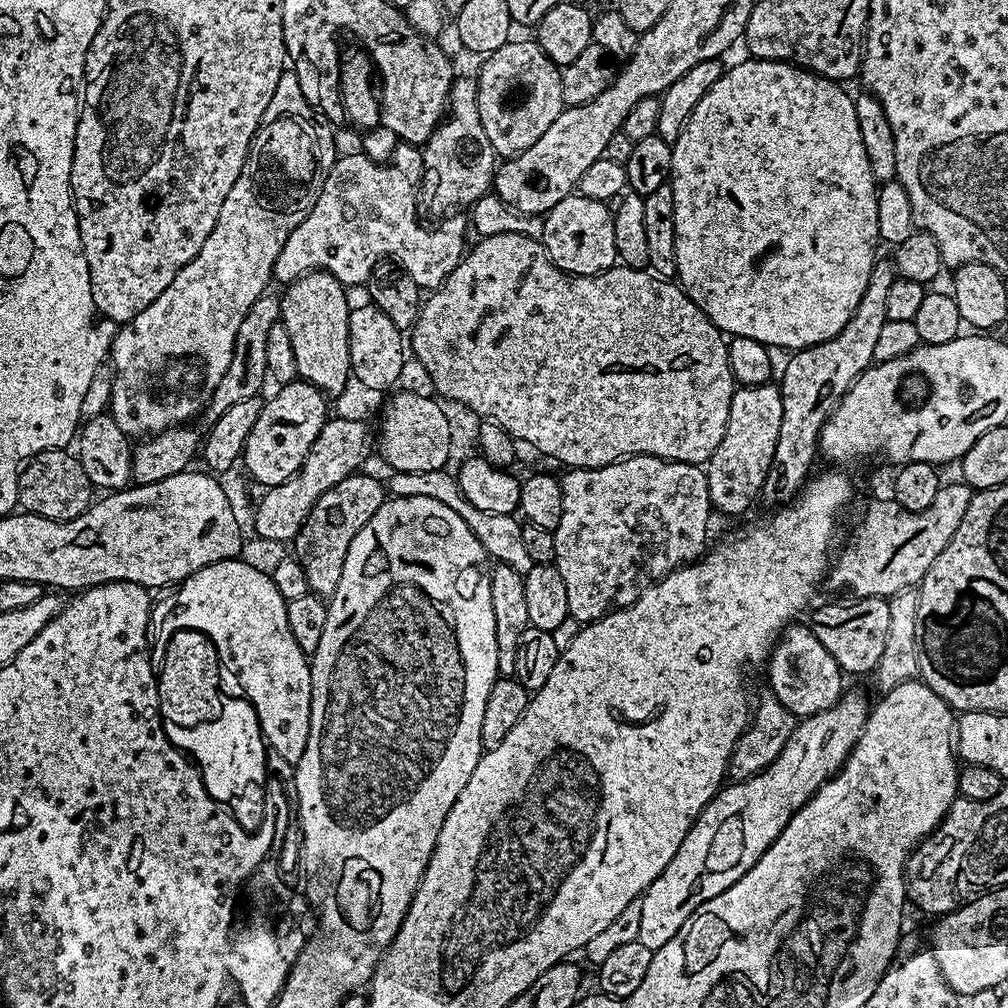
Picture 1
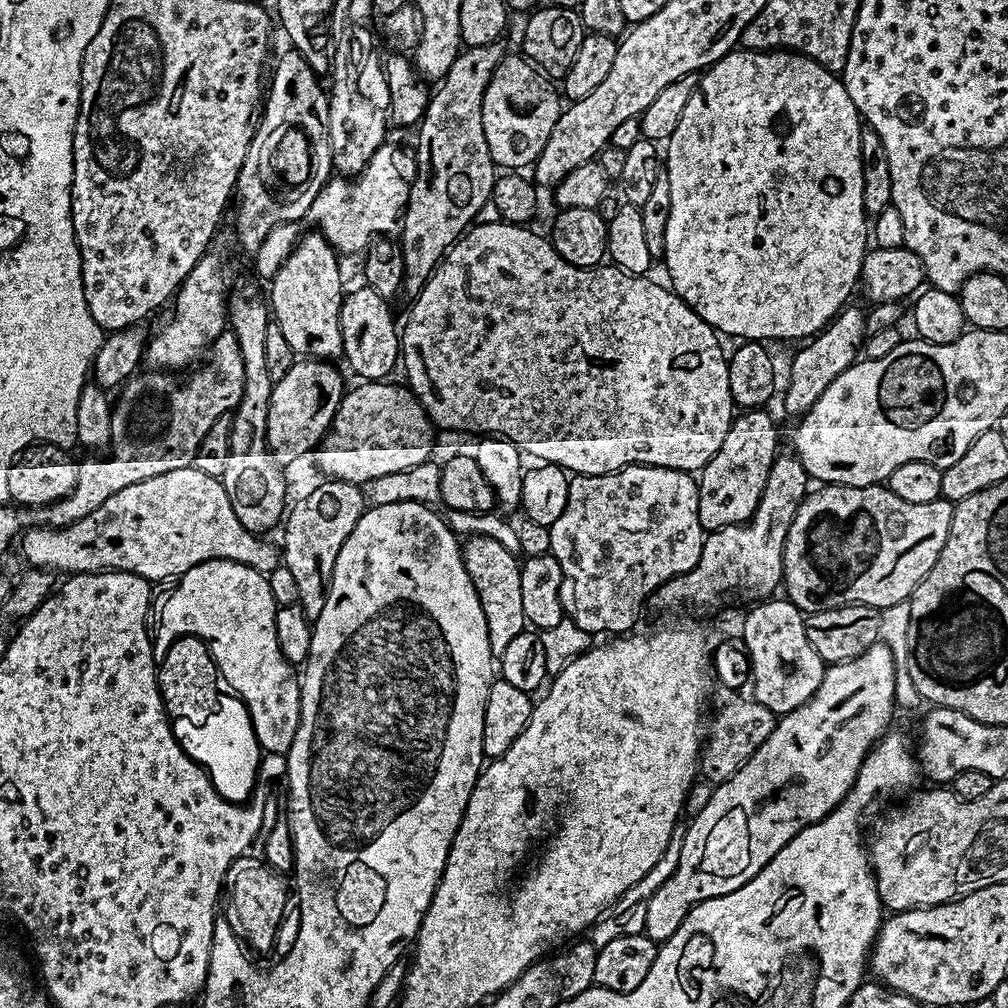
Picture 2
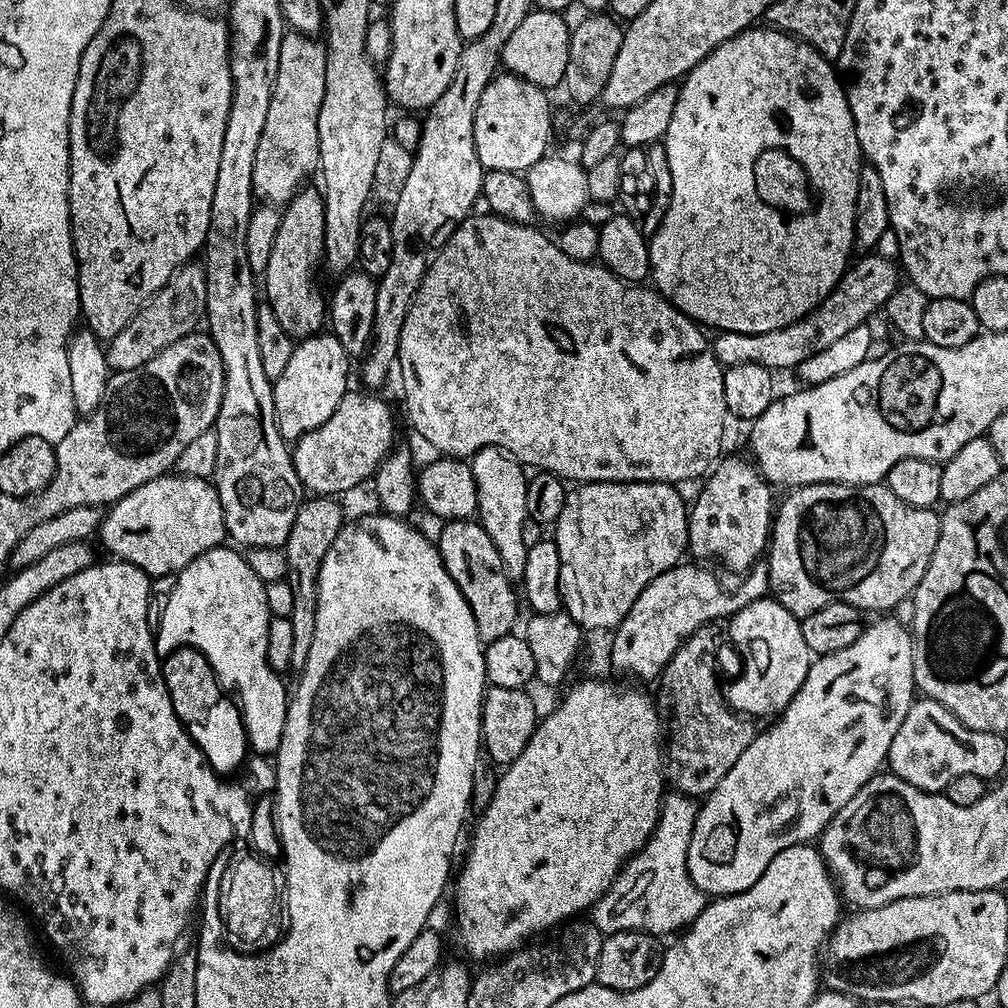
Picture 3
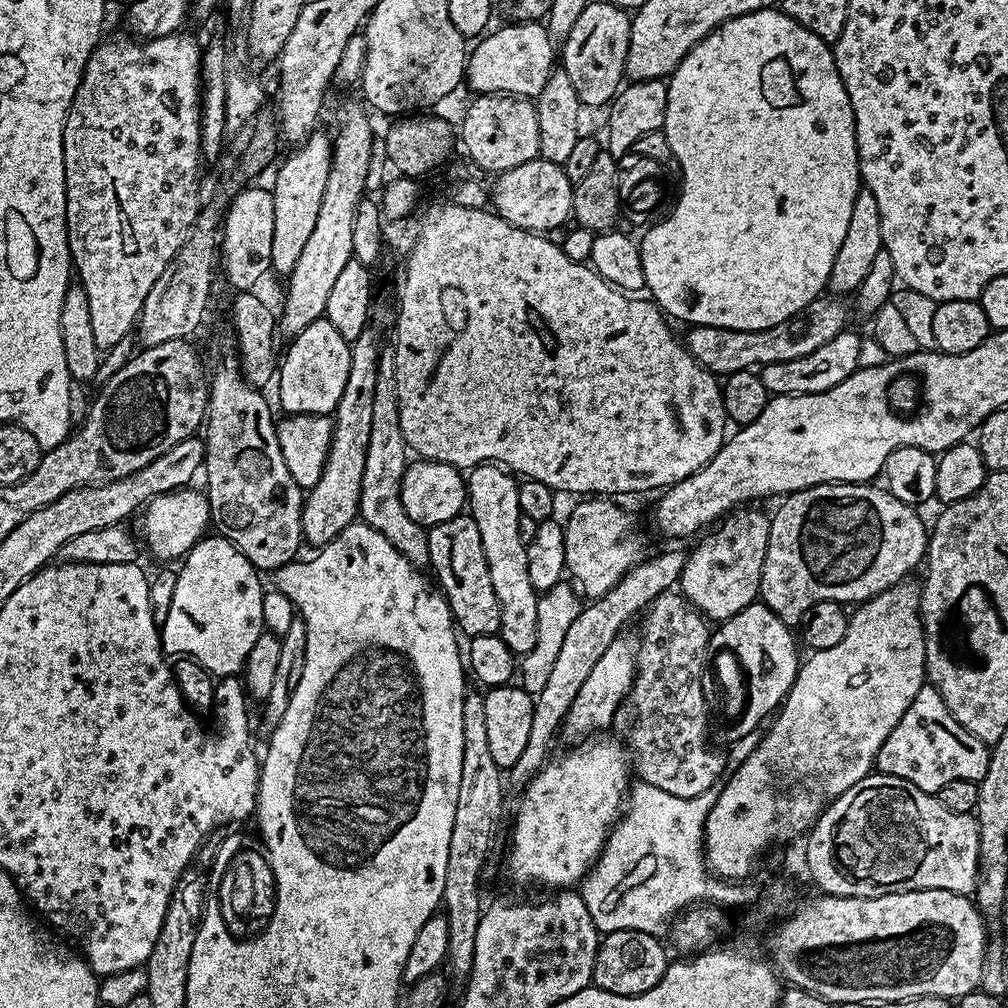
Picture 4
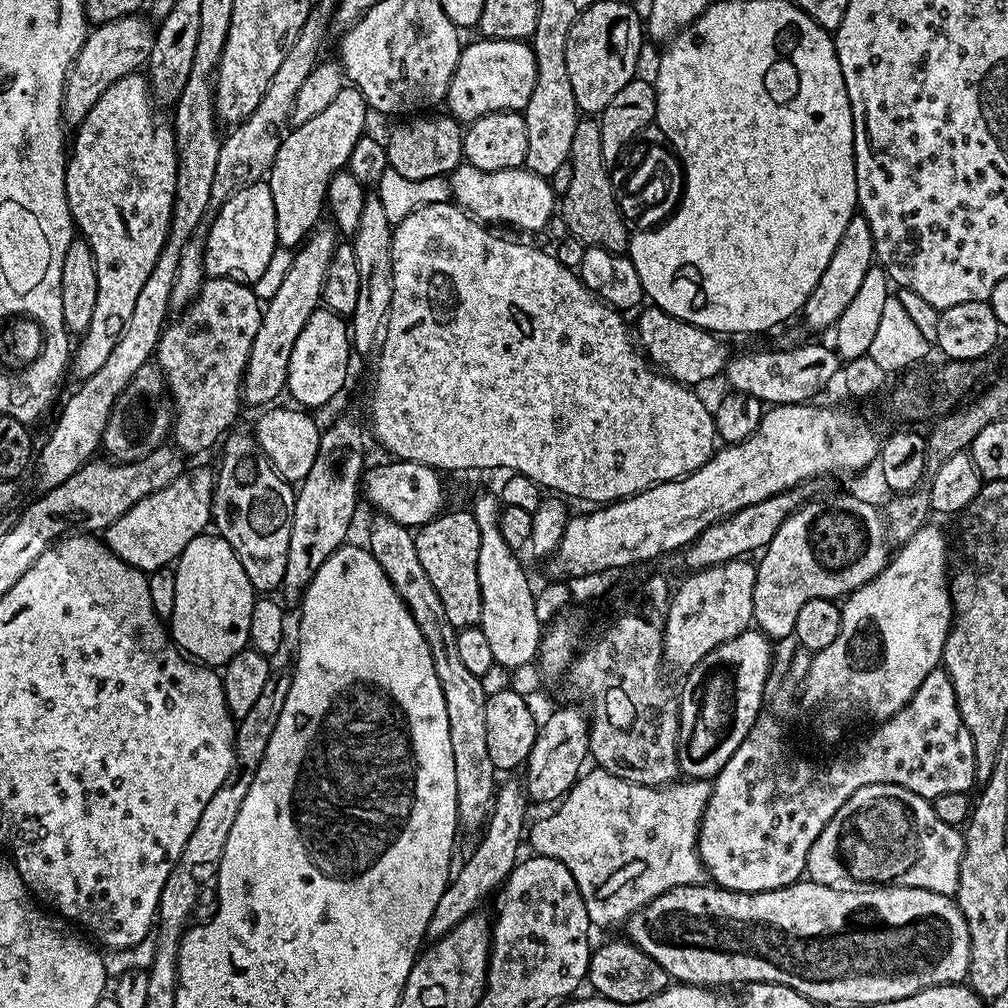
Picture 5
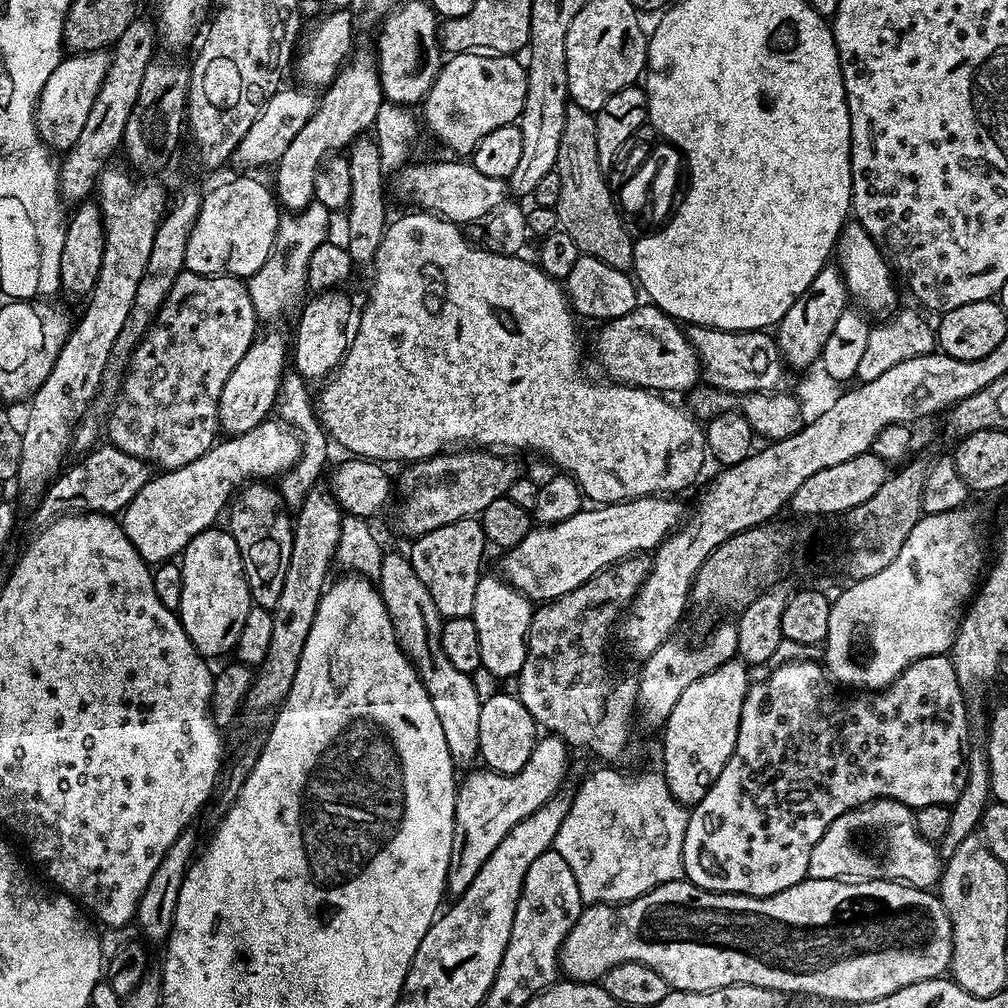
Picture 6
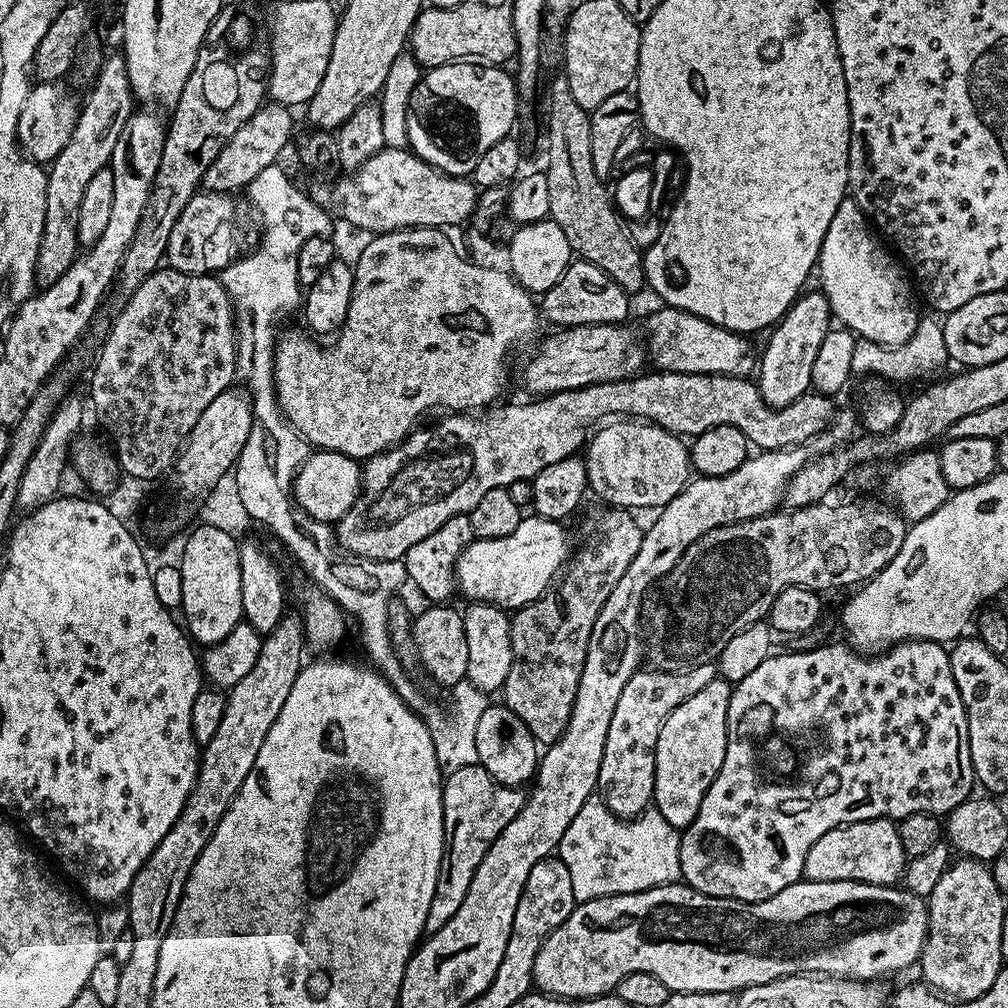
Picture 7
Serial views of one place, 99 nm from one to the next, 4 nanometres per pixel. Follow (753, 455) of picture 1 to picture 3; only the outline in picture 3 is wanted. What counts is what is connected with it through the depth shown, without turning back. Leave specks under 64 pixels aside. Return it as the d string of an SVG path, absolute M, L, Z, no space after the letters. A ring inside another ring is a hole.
M726 456L707 473L696 501L691 501L688 514L688 552L696 555L697 561L717 560L718 563L744 574L765 555L770 543L774 519L774 488L760 475L759 468L751 459Z

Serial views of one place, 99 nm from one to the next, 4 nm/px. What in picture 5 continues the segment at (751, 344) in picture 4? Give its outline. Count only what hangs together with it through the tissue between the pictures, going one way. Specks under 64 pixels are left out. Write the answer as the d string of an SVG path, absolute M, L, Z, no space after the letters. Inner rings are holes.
M655 306L645 307L640 314L639 347L665 376L675 380L677 384L700 386L696 384L704 384L707 380L714 379L716 375L719 377L725 371L730 359L730 351L728 352L727 346L720 341L723 339L717 333L674 318Z

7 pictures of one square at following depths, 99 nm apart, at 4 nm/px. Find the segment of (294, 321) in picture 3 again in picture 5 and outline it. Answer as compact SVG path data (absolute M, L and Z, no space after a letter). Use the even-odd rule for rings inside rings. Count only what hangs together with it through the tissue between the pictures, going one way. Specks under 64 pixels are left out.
M345 86L334 97L334 102L330 102L330 106L326 106L326 110L322 110L322 114L314 114L314 118L310 118L310 122L295 125L281 139L278 154L274 158L272 169L268 171L266 177L266 182L270 186L270 194L274 194L276 243L281 249L292 250L303 244L312 235L317 225L321 223L320 215L325 215L326 212L330 178L334 178L334 174L347 165L355 143L358 142L360 136L365 135L367 128L364 127L368 124L368 115L370 115L370 109L359 88Z

